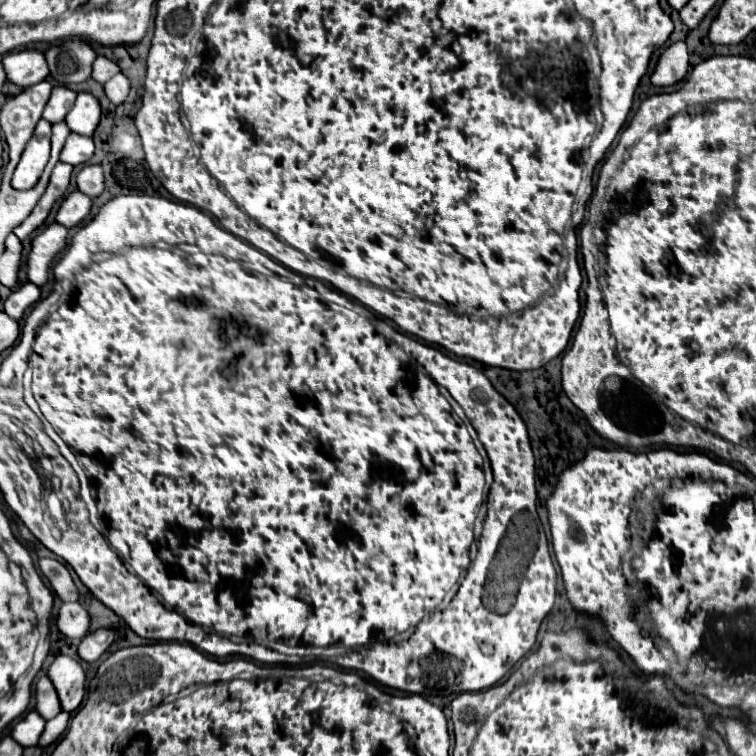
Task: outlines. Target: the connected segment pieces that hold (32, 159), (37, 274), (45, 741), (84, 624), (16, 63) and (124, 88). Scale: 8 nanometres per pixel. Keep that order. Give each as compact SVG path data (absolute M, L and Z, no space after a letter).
M40 120L34 136L26 144L26 150L14 170L12 186L18 190L28 190L38 182L38 176L42 176L42 170L50 156L50 128L52 124L48 120Z
M52 222L32 240L32 250L26 262L30 282L34 282L36 286L44 286L48 282L48 270L54 258L64 250L66 236L68 228L58 222Z
M62 712L62 714L58 714L56 718L48 720L46 730L44 730L42 738L40 738L40 746L50 746L50 744L54 744L54 742L68 730L70 718L72 718L70 712Z
M80 602L62 604L58 610L58 628L70 638L84 638L90 630L90 614Z
M32 48L6 54L2 58L2 64L4 64L8 80L22 88L38 84L48 76L48 64L44 54Z
M118 72L104 84L104 90L112 104L122 104L130 92L130 80L122 72Z

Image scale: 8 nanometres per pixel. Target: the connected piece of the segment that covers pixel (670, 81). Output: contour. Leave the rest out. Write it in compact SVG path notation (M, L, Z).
M676 42L660 54L650 80L654 86L674 86L686 76L686 72L688 72L688 50L684 42Z

